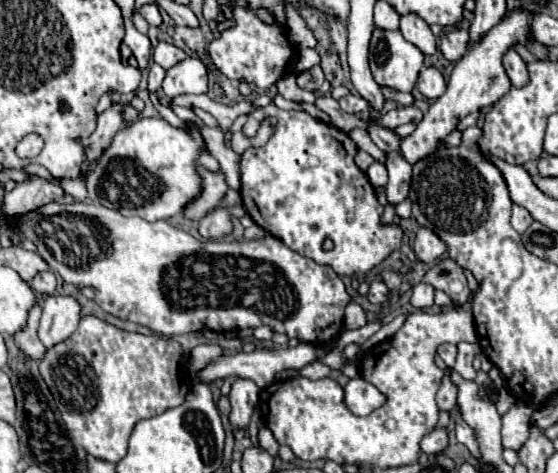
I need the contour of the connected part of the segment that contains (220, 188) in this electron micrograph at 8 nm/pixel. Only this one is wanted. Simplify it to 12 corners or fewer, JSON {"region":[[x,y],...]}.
{"region":[[196,165],[202,179],[200,195],[182,215],[200,221],[228,191],[222,169]]}

